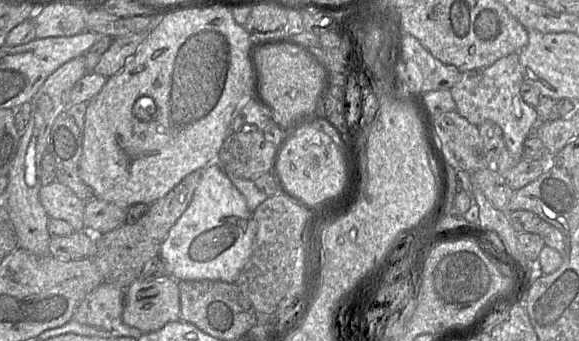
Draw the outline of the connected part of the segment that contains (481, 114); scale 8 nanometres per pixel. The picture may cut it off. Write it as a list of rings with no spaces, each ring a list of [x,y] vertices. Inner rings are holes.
[[[512,53],[506,57],[500,58],[488,67],[462,72],[460,80],[449,90],[456,104],[455,111],[469,123],[476,126],[479,126],[487,120],[491,120],[498,124],[503,131],[505,149],[518,159],[522,157],[524,141],[529,135],[532,135],[533,130],[539,123],[535,107],[527,104],[520,94],[522,82],[522,68],[519,63],[518,53]]]

